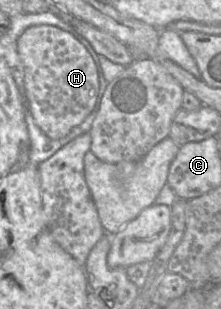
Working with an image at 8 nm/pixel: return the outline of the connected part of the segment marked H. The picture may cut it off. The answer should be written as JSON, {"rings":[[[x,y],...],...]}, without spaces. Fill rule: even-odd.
{"rings":[[[51,25],[28,27],[17,40],[24,68],[24,100],[41,131],[53,140],[66,136],[93,111],[100,89],[98,68],[85,46]]]}

